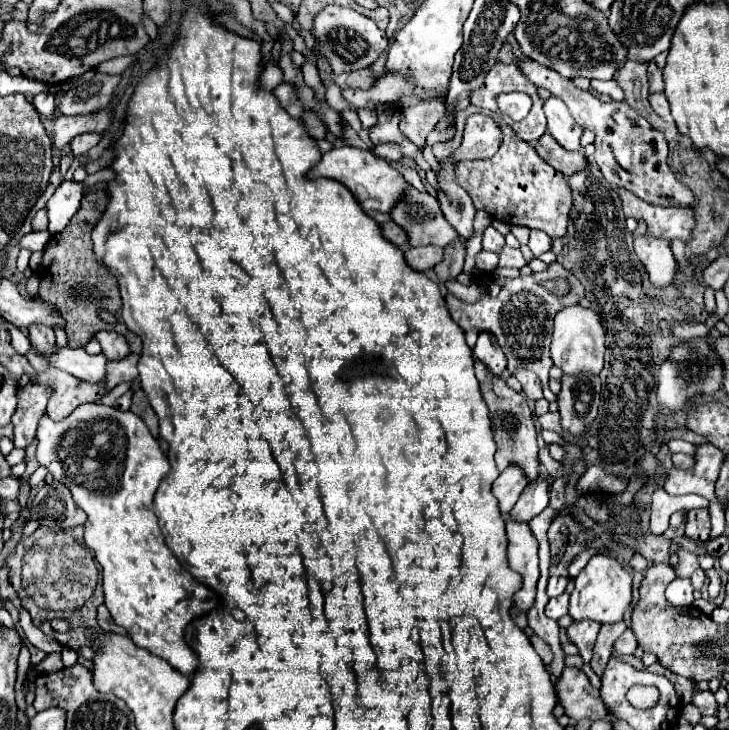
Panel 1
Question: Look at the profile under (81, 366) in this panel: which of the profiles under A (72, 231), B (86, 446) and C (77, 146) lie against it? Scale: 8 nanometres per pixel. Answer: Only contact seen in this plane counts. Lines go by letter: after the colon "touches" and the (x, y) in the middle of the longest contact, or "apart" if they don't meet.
A: touches (75, 346)
B: apart
C: apart

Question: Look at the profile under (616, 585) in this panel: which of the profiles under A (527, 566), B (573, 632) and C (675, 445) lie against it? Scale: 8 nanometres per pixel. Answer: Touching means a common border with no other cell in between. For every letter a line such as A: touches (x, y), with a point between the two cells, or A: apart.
A: apart
B: touches (590, 619)
C: apart

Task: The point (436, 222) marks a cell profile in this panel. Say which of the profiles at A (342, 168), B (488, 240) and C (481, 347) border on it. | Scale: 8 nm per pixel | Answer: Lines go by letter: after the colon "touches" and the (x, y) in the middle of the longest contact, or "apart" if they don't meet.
A: touches (402, 199)
B: apart
C: apart

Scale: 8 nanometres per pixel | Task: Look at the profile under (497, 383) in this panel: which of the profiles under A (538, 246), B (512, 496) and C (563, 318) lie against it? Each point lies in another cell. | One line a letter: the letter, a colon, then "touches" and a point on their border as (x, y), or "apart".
A: apart
B: touches (521, 469)
C: apart

